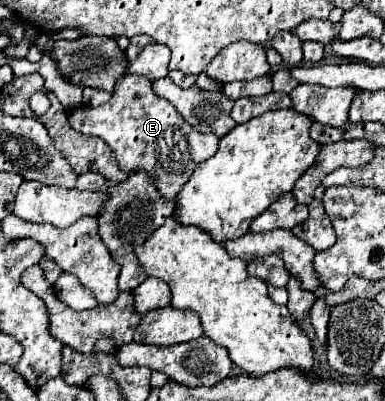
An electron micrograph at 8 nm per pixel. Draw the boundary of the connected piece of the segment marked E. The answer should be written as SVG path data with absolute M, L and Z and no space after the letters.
M124 75L116 83L110 101L100 107L76 107L68 117L70 125L84 135L100 137L116 153L118 167L132 175L146 171L156 189L170 203L176 203L180 187L190 179L194 169L210 159L218 149L218 137L212 133L196 133L190 123L152 89L152 83L138 75Z

